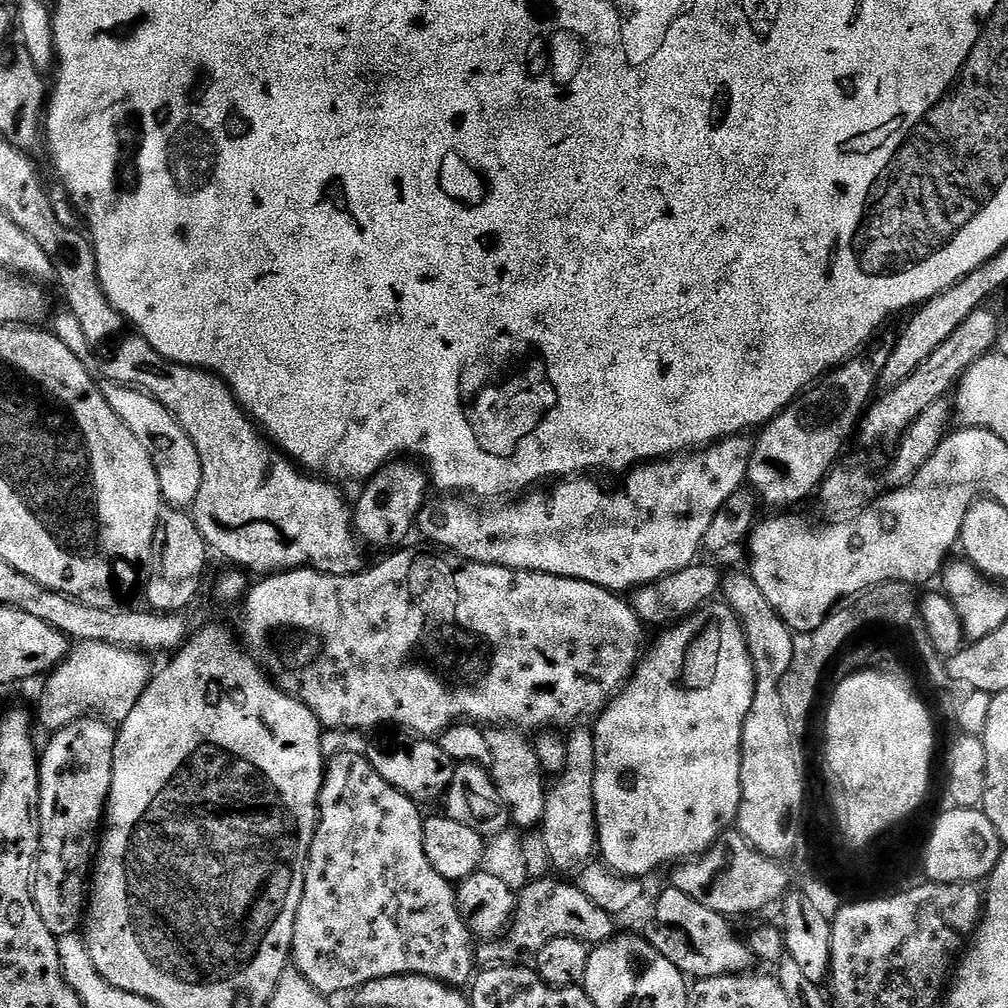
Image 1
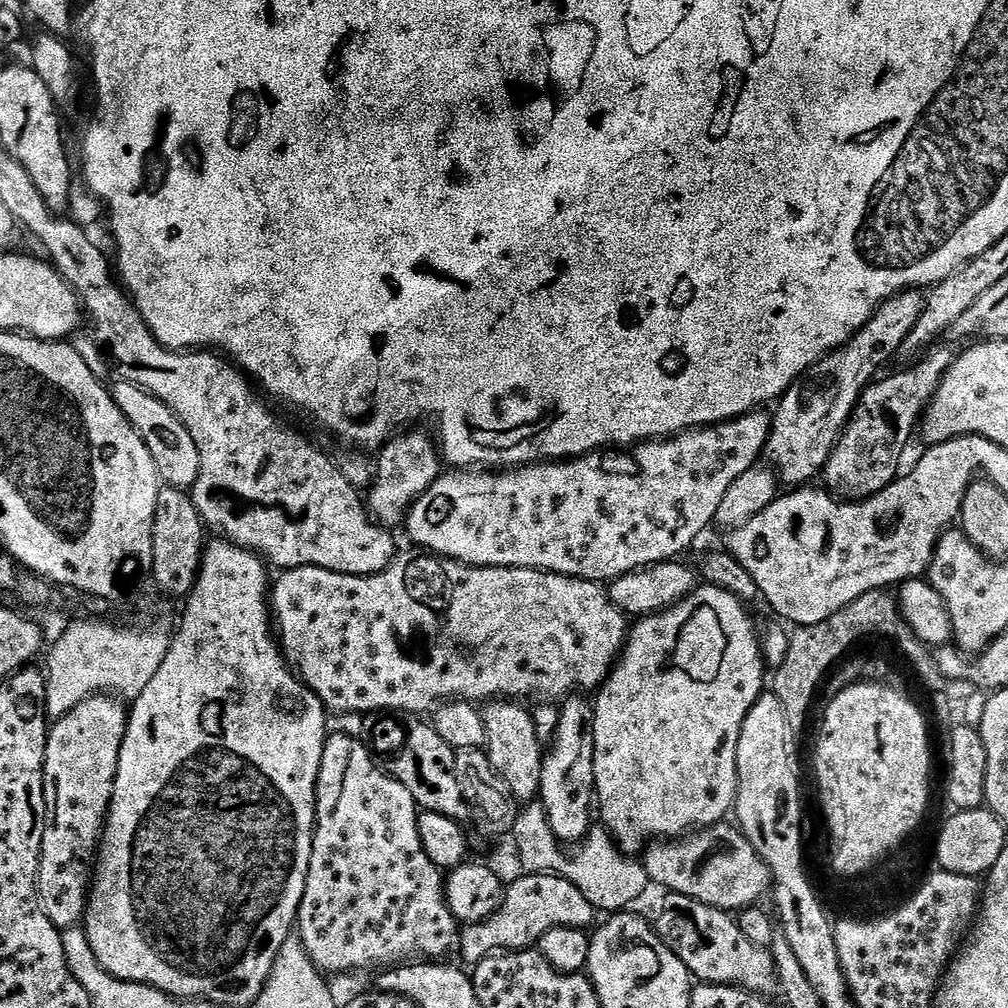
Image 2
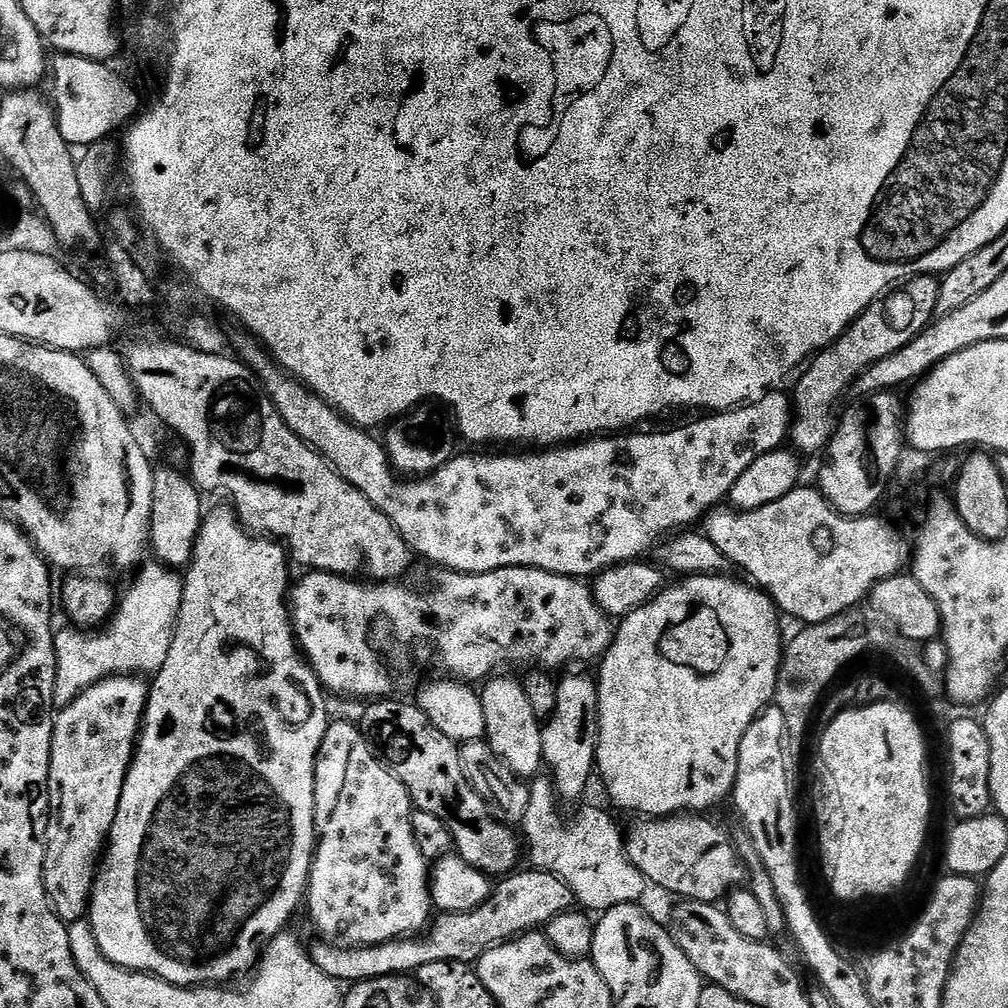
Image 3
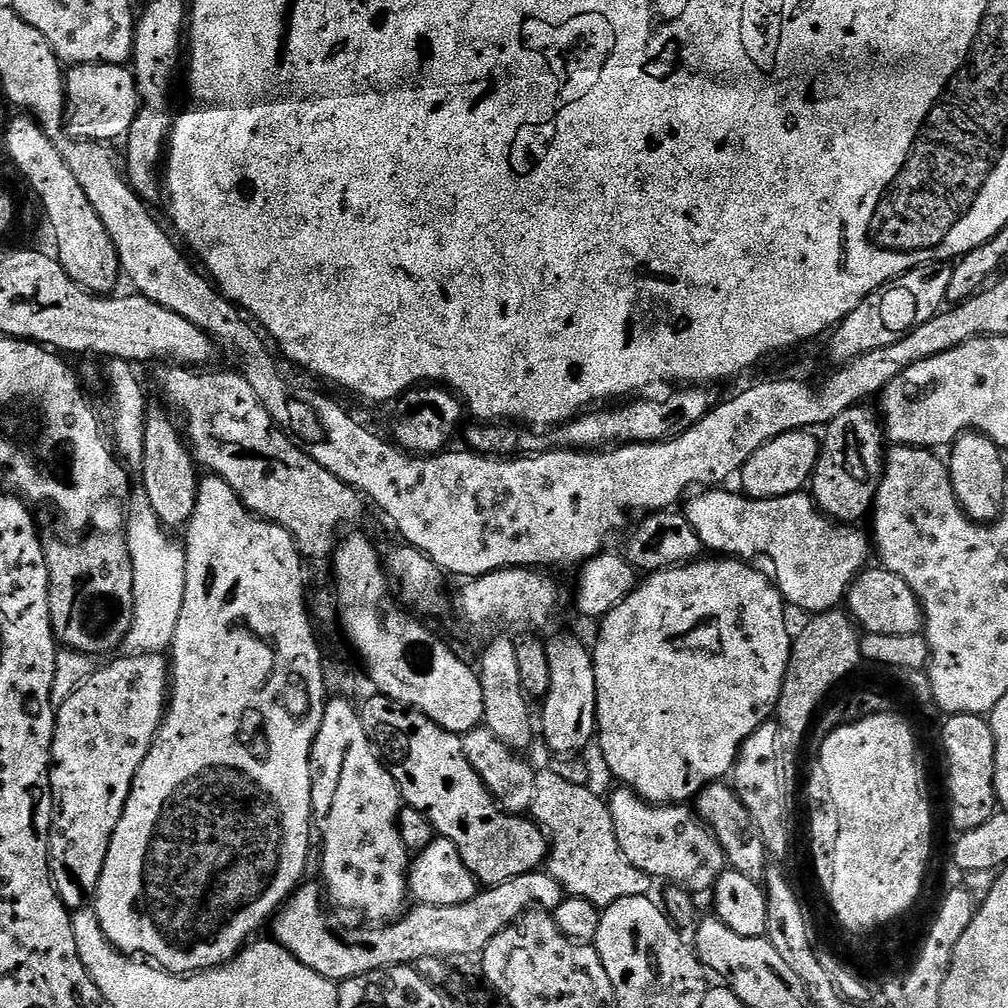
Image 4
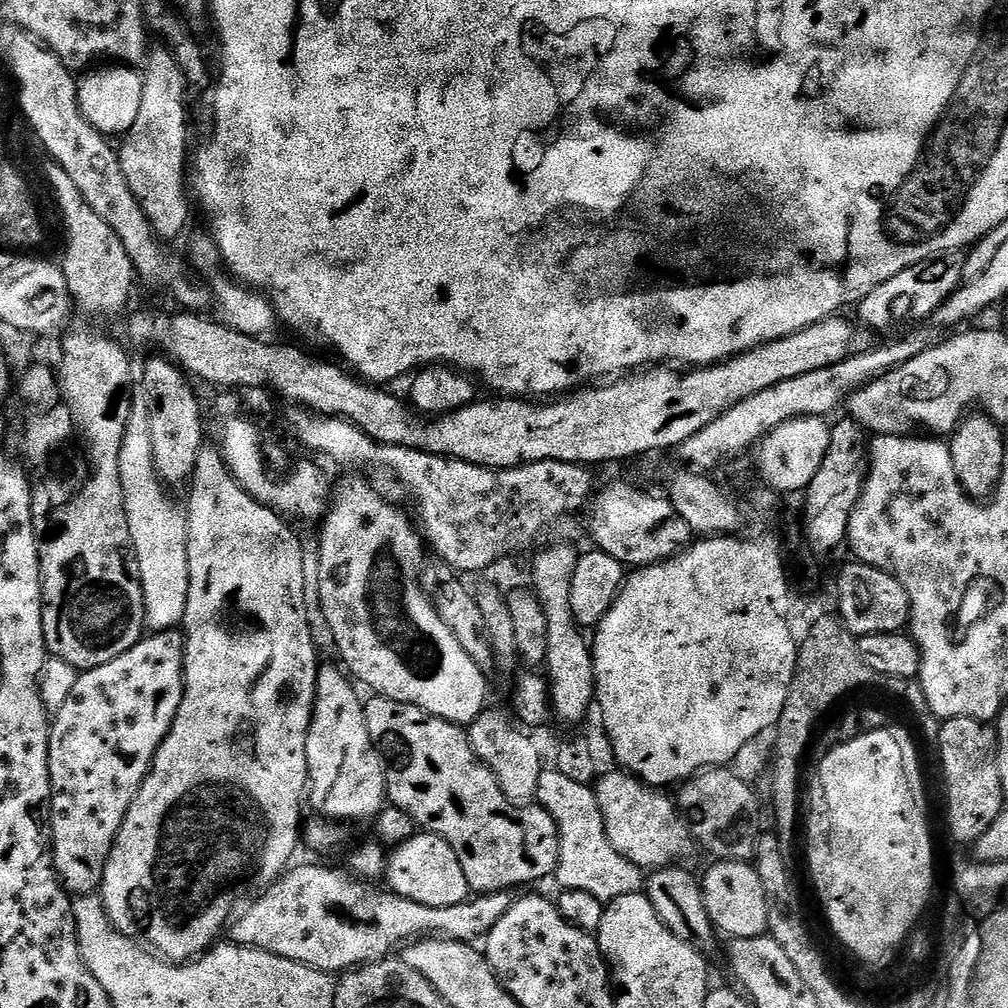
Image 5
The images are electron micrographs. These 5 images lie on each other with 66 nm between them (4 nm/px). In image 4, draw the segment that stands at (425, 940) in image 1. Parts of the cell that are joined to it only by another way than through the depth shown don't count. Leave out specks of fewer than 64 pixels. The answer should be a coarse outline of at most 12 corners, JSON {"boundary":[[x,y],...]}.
{"boundary":[[351,699],[325,703],[312,815],[327,899],[410,900],[400,787]]}

